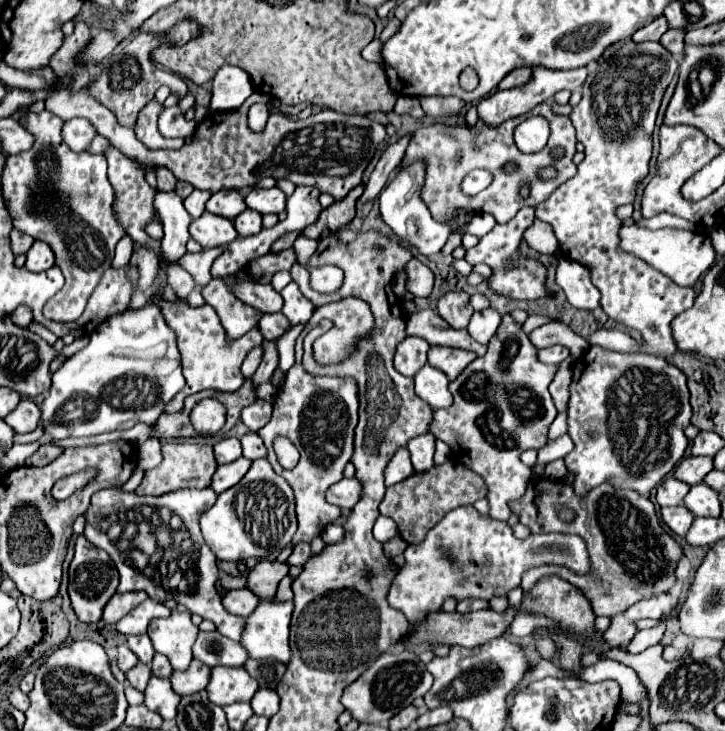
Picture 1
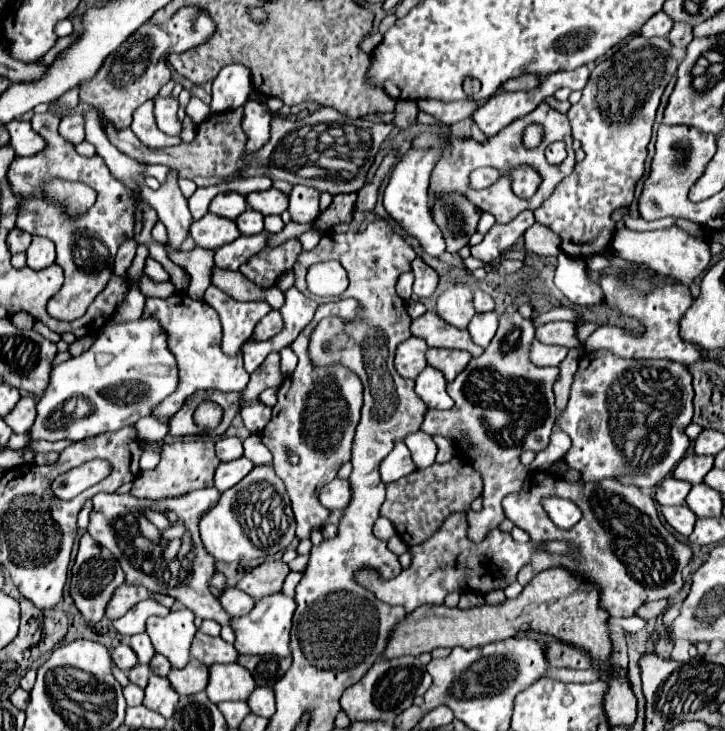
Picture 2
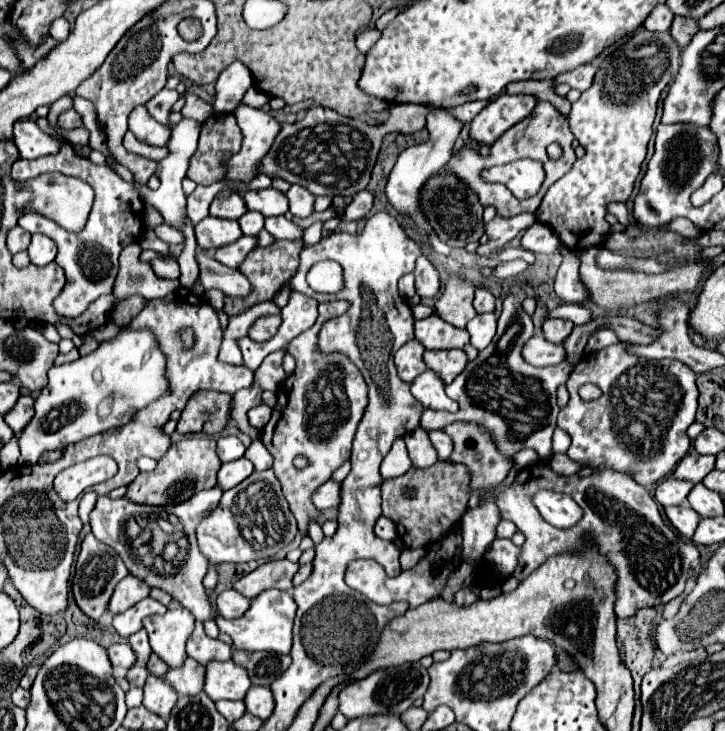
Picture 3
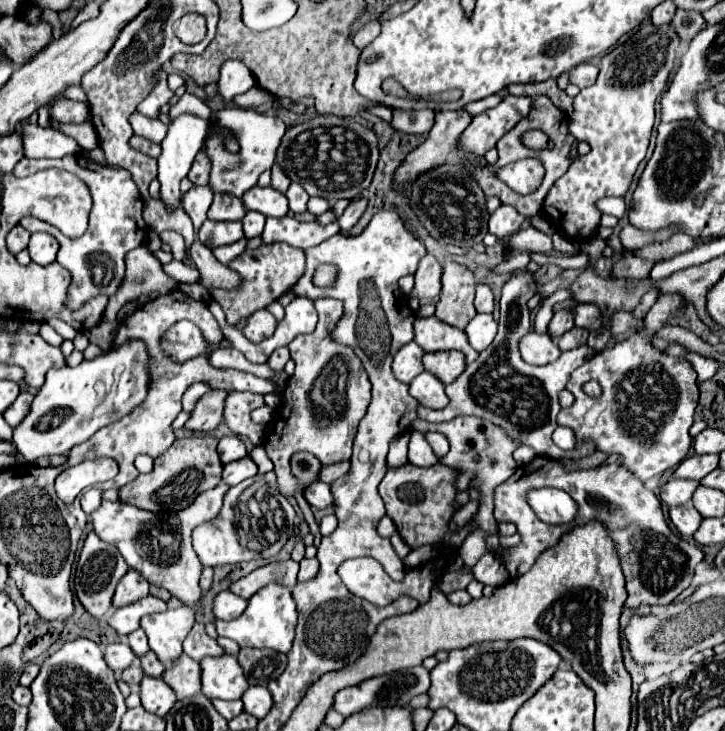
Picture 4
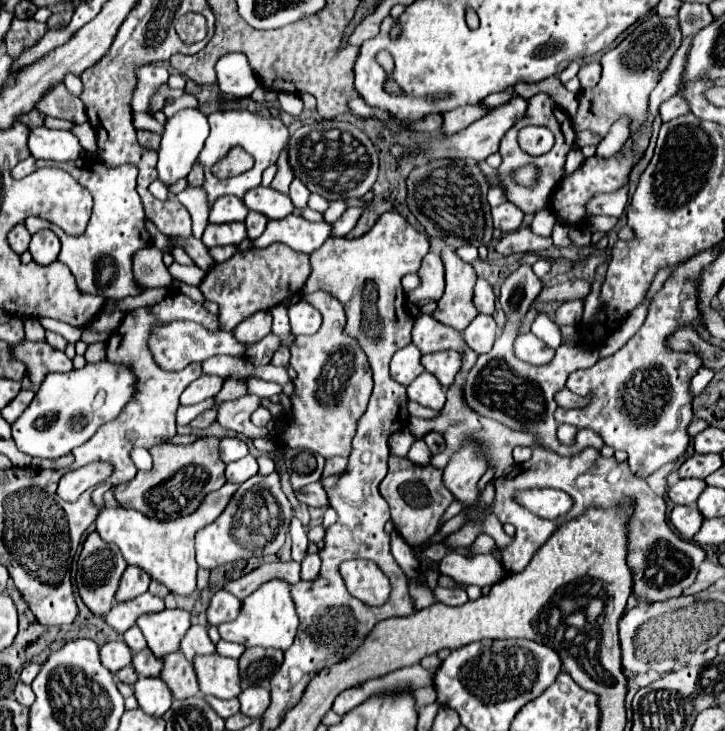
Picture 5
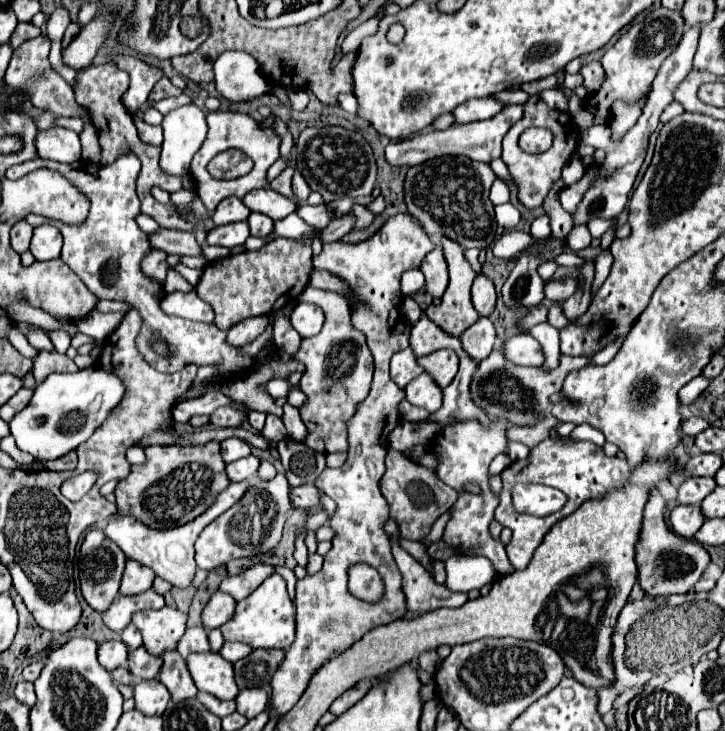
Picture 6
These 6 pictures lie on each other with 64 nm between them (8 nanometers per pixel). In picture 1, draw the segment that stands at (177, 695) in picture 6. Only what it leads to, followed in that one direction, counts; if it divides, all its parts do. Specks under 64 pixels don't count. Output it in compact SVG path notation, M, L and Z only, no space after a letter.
M192 660L188 670L184 670L184 672L172 672L172 676L170 676L172 688L180 696L196 694L196 692L204 690L208 686L208 680L210 680L210 668L206 664L202 664L200 660Z

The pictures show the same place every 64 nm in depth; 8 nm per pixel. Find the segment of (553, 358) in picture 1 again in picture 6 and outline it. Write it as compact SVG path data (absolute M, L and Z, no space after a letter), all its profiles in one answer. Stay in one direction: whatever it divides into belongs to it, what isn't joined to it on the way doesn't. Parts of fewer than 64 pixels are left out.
M528 332L508 338L502 346L502 352L512 364L520 364L520 366L544 364L544 352L542 352L538 340L532 338Z

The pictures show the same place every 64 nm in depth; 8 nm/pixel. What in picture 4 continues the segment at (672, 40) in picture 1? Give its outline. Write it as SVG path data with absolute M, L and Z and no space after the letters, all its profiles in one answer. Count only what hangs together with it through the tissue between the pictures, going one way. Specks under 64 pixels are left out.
M680 8L676 12L674 20L672 20L672 26L676 28L678 36L684 42L688 42L688 40L692 40L692 36L696 36L696 32L700 32L702 28L706 28L708 24L706 24L706 20L702 18L700 12L688 12L688 10Z

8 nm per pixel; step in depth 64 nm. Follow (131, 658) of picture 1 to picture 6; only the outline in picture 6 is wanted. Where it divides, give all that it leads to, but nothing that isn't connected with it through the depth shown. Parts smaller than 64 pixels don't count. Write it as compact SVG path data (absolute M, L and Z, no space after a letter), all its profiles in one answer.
M106 640L98 646L98 662L110 672L118 666L126 666L128 648L122 640Z

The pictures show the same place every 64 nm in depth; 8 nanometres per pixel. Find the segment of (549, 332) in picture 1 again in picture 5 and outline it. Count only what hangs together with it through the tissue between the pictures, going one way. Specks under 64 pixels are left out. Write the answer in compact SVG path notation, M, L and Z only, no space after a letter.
M568 300L562 302L560 308L556 310L556 324L576 324L582 320L582 312L584 312L584 300Z

